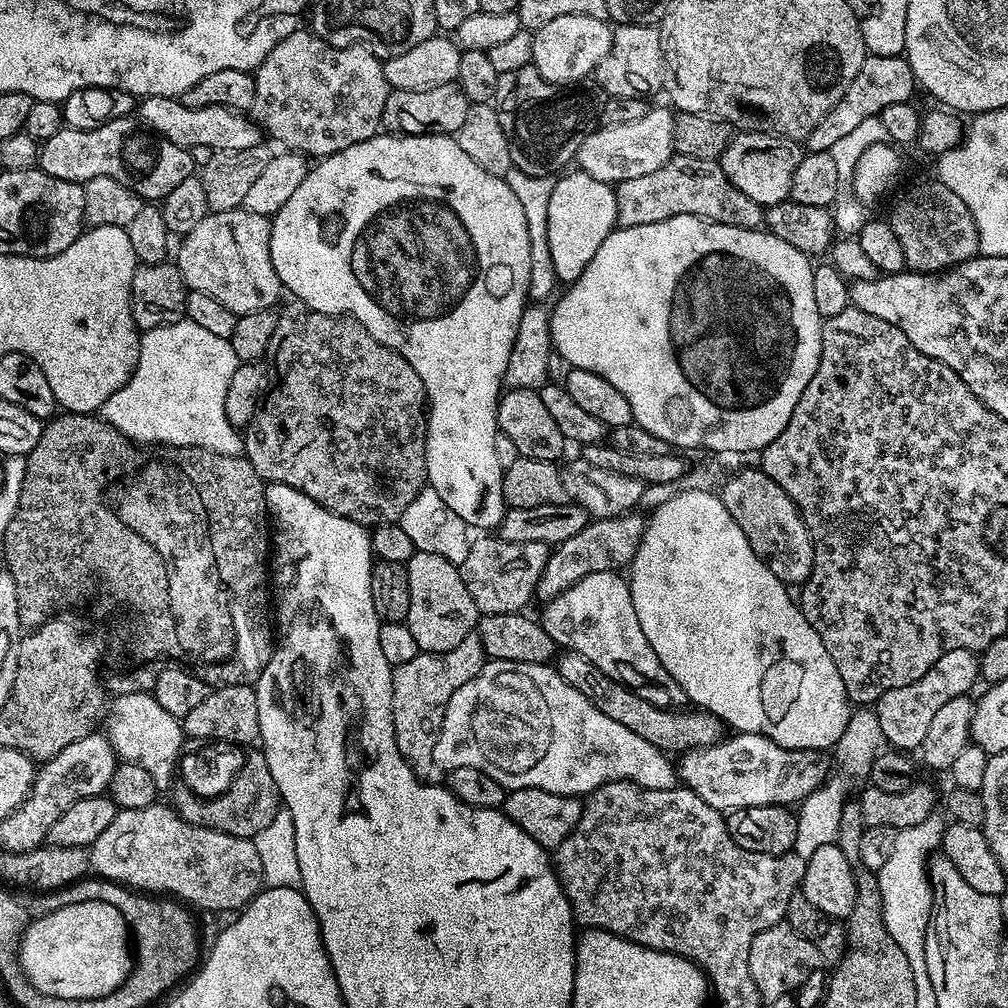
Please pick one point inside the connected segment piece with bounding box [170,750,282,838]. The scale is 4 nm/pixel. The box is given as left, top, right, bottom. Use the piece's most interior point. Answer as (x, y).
(245, 809)

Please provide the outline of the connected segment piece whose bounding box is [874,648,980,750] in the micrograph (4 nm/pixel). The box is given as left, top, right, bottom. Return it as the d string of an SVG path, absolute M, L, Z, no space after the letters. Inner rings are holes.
M959 648L942 654L942 658L938 658L938 662L934 662L934 666L930 666L930 670L922 674L922 678L918 678L918 682L886 690L886 694L882 694L876 701L874 709L887 743L896 750L919 749L922 738L926 738L934 714L938 714L939 708L946 706L950 698L968 696L972 683L978 680L979 676L980 662L977 653Z

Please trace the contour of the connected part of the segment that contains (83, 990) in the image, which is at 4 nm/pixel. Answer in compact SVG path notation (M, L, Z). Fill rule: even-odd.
M76 904L64 912L35 917L21 938L19 960L45 994L101 996L120 984L124 971L130 971L133 949L124 952L127 947L124 924L108 904Z

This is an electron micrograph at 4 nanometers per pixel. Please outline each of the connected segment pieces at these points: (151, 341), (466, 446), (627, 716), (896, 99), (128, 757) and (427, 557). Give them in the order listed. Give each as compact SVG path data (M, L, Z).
M182 319L173 324L147 329L140 338L140 353L132 377L103 406L102 416L123 436L140 446L205 448L218 454L239 456L244 442L241 433L226 418L226 390L238 361L231 340L218 338L198 322Z
M377 134L371 136L369 140L363 140L354 146L346 146L346 150L338 150L338 154L323 157L319 162L313 163L308 169L306 178L302 178L302 186L298 186L298 190L294 190L294 194L290 194L290 199L287 200L286 206L282 206L282 210L278 210L275 216L271 217L271 221L270 258L281 285L287 291L289 288L296 295L293 297L299 303L310 306L322 314L352 316L362 326L366 326L368 333L378 342L382 342L382 346L386 346L398 354L402 354L402 358L406 358L406 362L410 362L410 366L414 366L414 371L417 372L418 378L422 378L424 389L428 395L428 433L426 434L427 483L438 494L438 498L442 498L442 502L446 502L446 506L450 506L450 510L454 510L454 514L458 514L458 518L462 518L462 522L467 524L469 529L499 529L506 511L506 505L504 503L504 495L502 494L502 478L504 477L505 468L498 462L496 451L494 451L494 438L498 431L496 426L496 405L499 404L502 395L502 385L505 383L504 376L507 374L507 363L510 362L511 348L514 346L515 335L518 334L522 314L530 300L528 295L528 287L530 286L530 230L526 226L526 210L522 210L522 202L518 202L518 197L514 194L514 190L510 190L510 186L506 183L504 177L495 176L486 170L482 170L482 166L478 166L478 162L474 162L474 158L470 158L470 154L466 154L466 150L462 150L462 146L456 141L455 135L426 134L425 136L405 136L403 134Z
M561 651L555 657L554 667L562 679L570 682L574 690L578 690L578 694L586 694L586 698L590 698L590 702L594 702L594 706L598 706L602 714L614 718L614 722L626 726L626 730L634 730L634 734L646 738L646 742L650 742L650 746L658 746L658 750L669 754L683 754L694 748L714 746L725 739L726 725L714 714L695 706L682 708L654 706L654 702L638 698L638 694L634 694L634 690L630 690L625 684L619 684L614 678L602 674L602 670L598 670L598 666L594 666L594 662L590 662L582 654Z
M865 55L862 62L862 70L854 82L850 82L850 90L842 94L838 106L810 130L806 141L807 151L830 152L834 142L840 141L850 130L857 129L866 118L879 116L886 106L894 103L906 103L913 99L912 91L917 91L916 76L912 73L912 67L903 55L899 56L874 56Z
M151 691L122 693L112 701L106 716L106 721L108 720L106 735L117 757L123 763L142 766L142 770L150 770L150 778L154 778L157 789L171 789L174 784L172 775L173 778L177 775L178 761L182 756L180 747L186 743L181 721L175 716L166 714L166 710L158 706Z
M417 552L406 565L410 578L410 614L406 621L414 642L418 642L421 652L445 652L454 650L462 643L462 638L477 631L478 613L470 590L462 578L457 565L438 558L438 554Z

